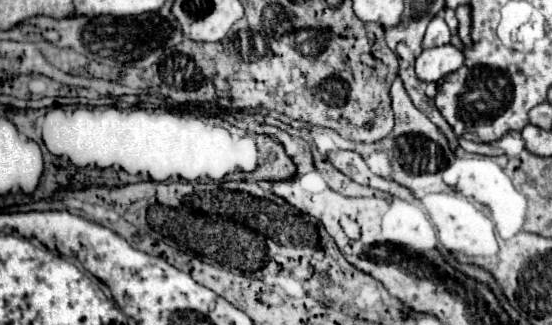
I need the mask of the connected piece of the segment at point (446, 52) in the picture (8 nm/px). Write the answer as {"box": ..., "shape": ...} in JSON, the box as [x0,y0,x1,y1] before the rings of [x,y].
{"box":[416,45,464,83],"shape":[[[442,45],[442,47],[432,47],[432,49],[424,49],[418,57],[416,57],[416,77],[424,83],[432,83],[438,81],[442,77],[446,77],[448,73],[456,71],[458,67],[462,67],[464,63],[464,55],[452,47],[452,45]]]}

